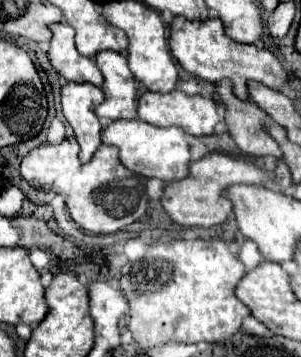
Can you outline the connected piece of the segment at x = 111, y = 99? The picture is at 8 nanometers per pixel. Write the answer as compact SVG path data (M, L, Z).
M100 52L96 54L96 64L104 74L104 104L96 108L98 118L120 120L126 114L136 114L136 80L128 68L128 58L120 52Z

